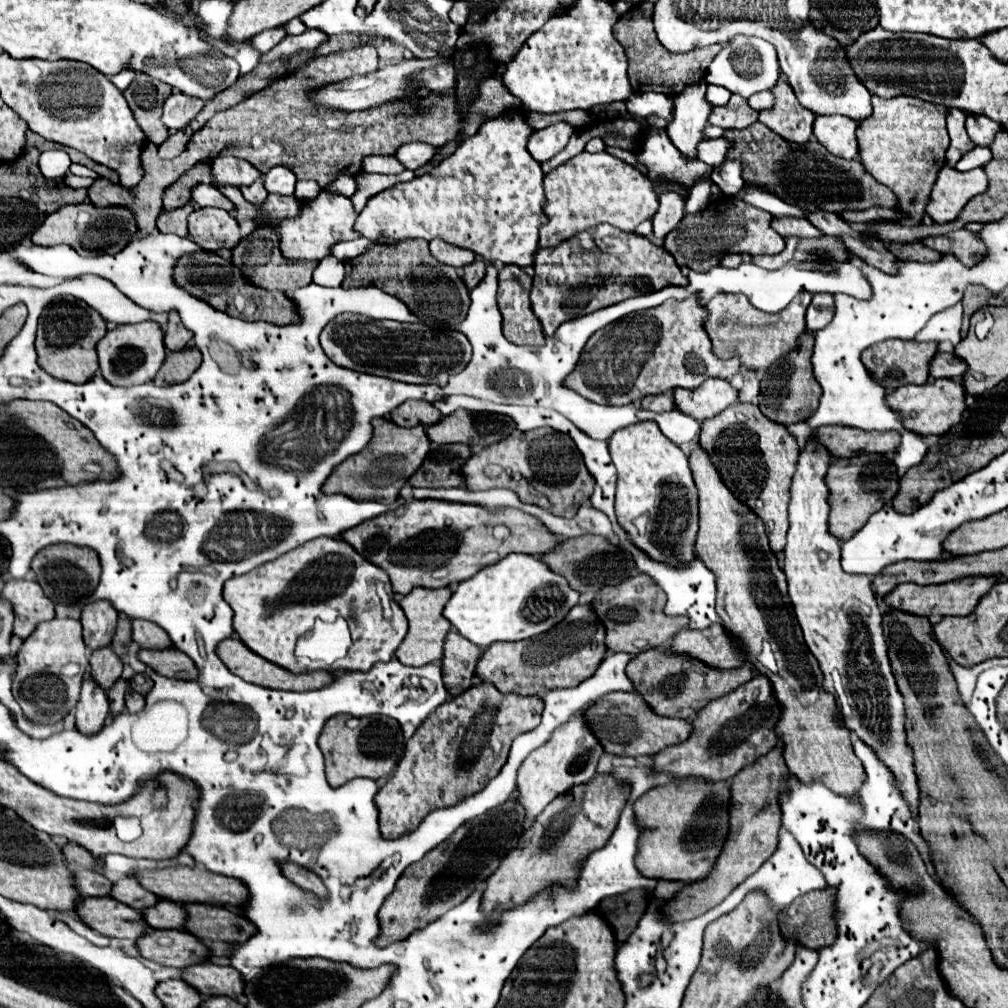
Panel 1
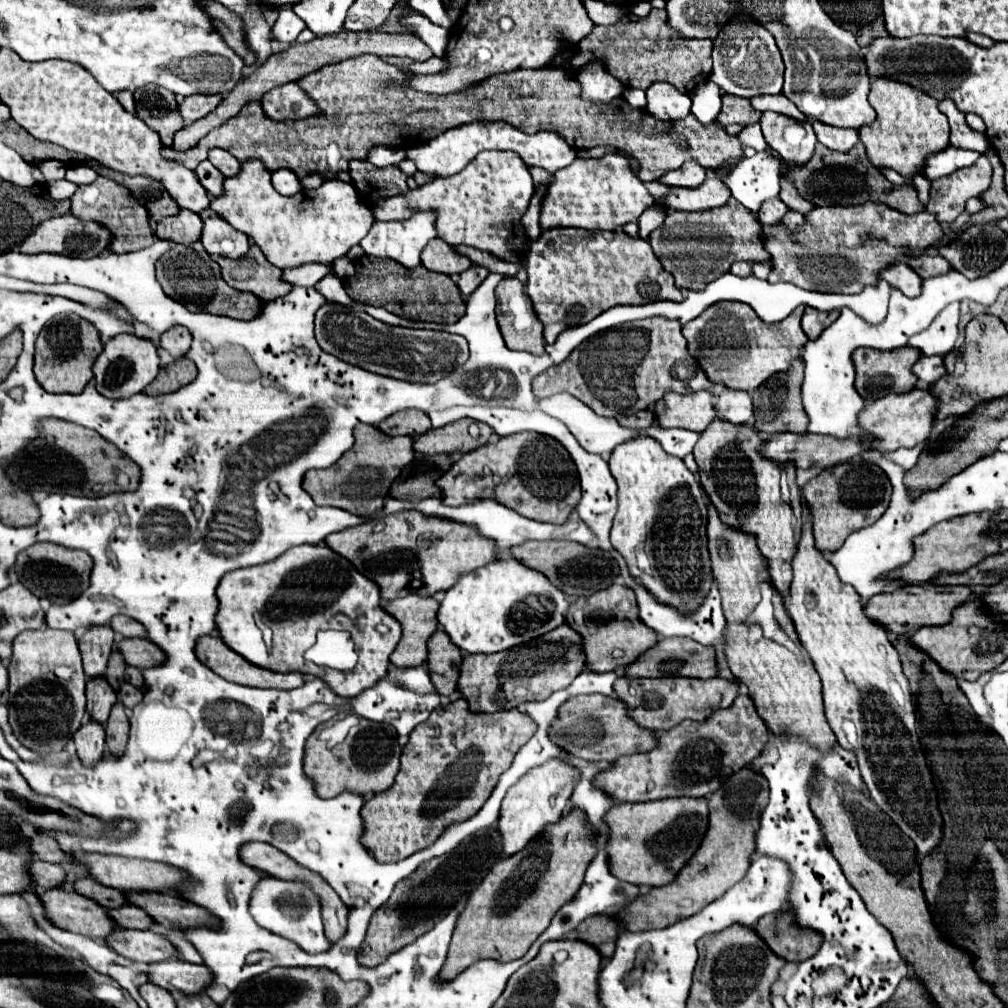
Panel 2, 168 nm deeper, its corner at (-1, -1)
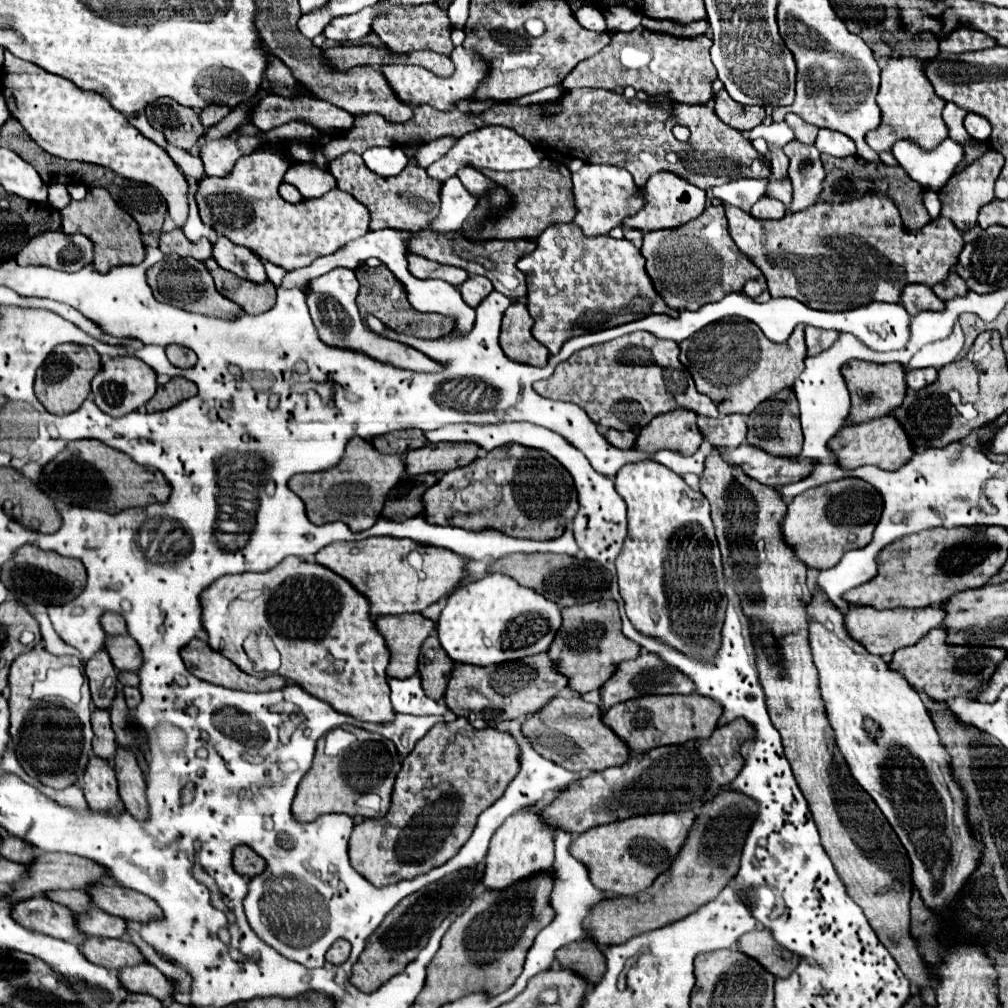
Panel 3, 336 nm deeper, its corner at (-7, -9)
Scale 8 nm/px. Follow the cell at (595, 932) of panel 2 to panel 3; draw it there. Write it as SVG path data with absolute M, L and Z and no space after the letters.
M592 939L574 941L558 949L556 959L560 967L580 973L590 985L598 985L598 981L602 981L604 971L606 971L604 953Z

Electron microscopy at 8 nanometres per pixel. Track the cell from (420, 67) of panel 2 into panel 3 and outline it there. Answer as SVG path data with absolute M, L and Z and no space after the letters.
M462 45L454 48L450 55L455 65L455 71L450 77L438 77L434 73L430 73L424 67L418 65L386 65L384 67L384 77L388 81L388 85L392 87L392 91L408 105L422 105L428 103L436 109L450 109L458 99L470 99L472 93L476 91L478 83L484 79L488 65L484 59L480 59L478 53L472 53L468 49L464 49Z

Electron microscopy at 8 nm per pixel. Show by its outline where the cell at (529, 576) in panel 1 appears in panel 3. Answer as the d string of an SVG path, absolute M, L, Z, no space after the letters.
M488 573L478 581L458 587L448 595L448 603L436 623L440 645L448 657L456 663L472 665L496 665L544 653L556 639L560 627L562 615L558 603L534 589L526 589L504 573Z

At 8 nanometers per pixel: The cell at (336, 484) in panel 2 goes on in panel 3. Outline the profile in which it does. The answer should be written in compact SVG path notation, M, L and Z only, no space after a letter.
M352 437L346 447L346 457L344 457L344 461L340 461L340 465L336 465L336 469L328 469L324 473L300 473L290 479L290 489L300 499L306 501L306 513L308 513L308 517L312 517L312 521L316 521L316 525L330 523L330 521L344 521L354 533L358 533L358 531L370 529L378 521L388 491L396 485L396 481L402 479L404 473L406 473L406 463L404 463L402 455L398 455L398 453L384 455L370 441L366 441L362 437Z

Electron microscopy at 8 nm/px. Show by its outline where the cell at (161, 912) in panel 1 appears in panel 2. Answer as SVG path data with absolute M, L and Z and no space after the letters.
M122 905L122 909L108 909L106 913L118 929L147 930L152 923L150 917L134 905Z

